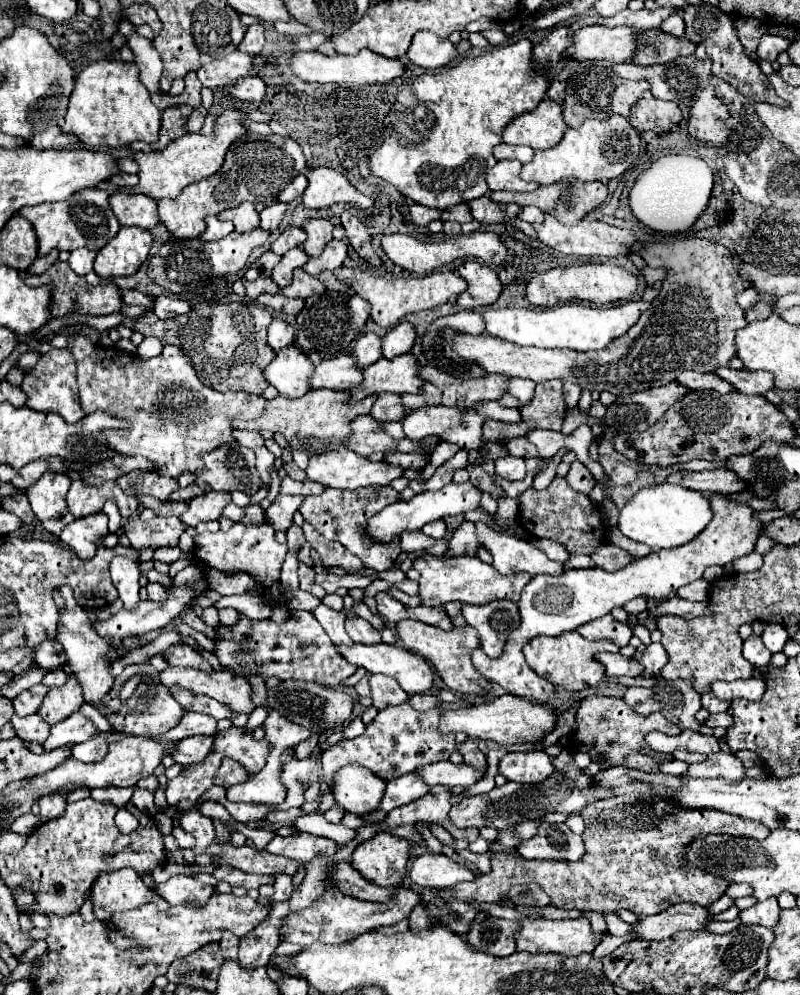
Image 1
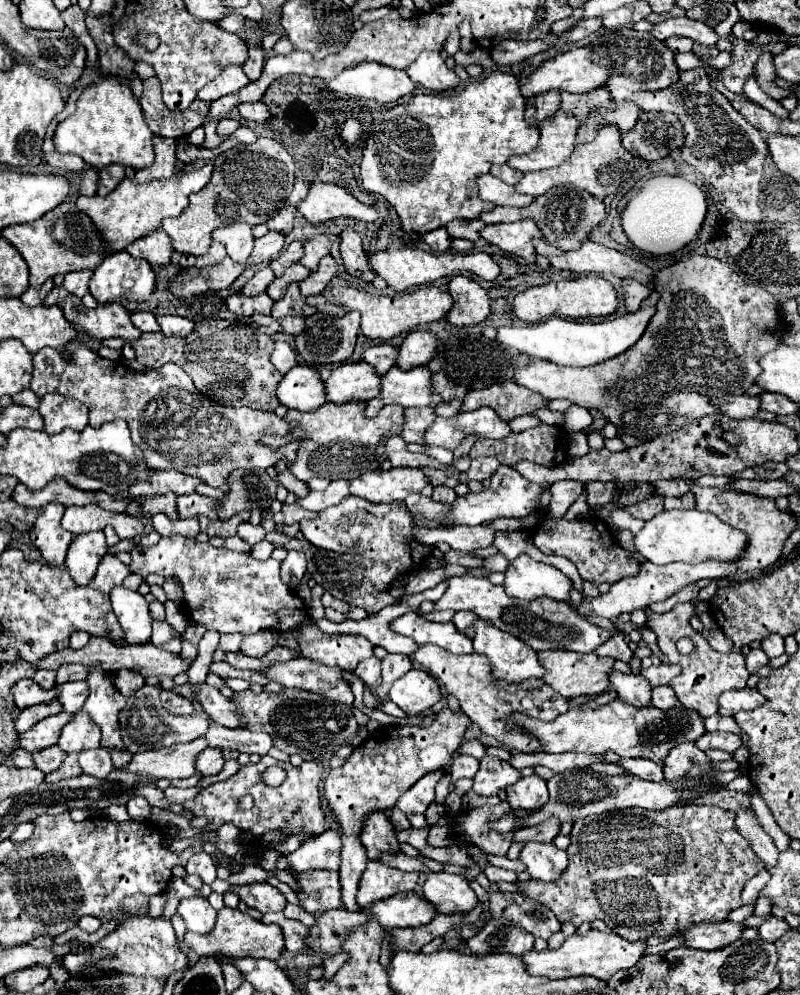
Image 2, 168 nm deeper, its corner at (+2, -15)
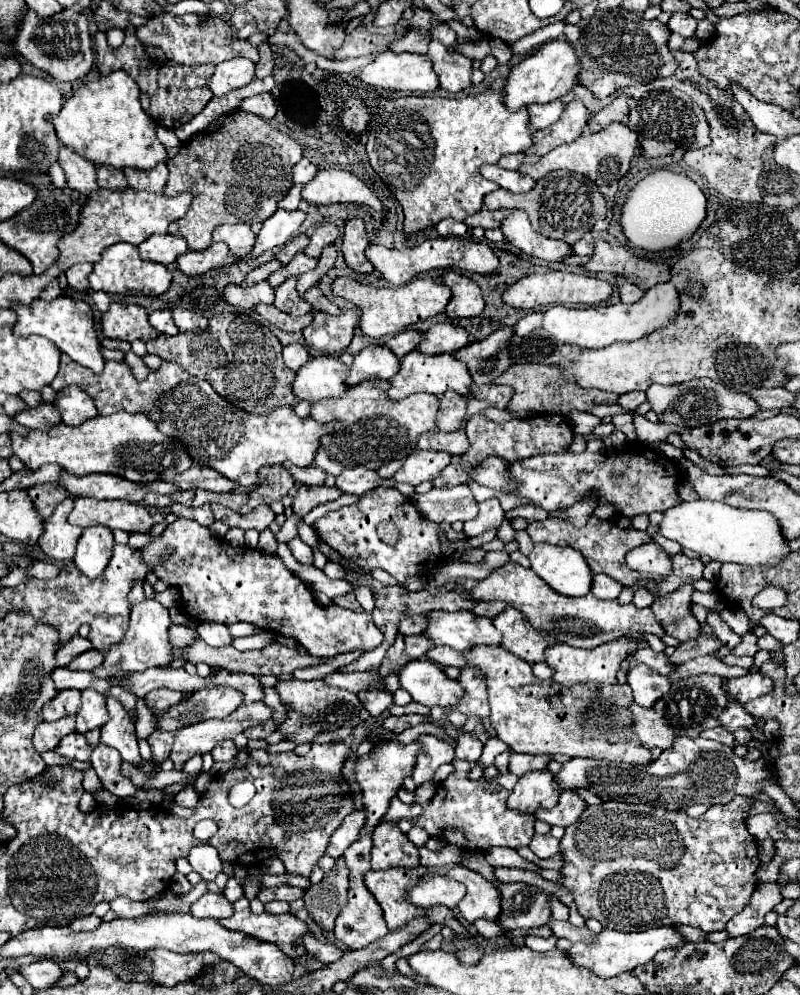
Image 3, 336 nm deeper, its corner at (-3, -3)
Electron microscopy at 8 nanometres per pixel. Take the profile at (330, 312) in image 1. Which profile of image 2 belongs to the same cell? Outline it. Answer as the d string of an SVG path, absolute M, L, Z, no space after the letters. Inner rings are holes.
M347 312L341 318L329 316L329 314L313 314L307 318L305 332L297 336L297 352L309 366L321 366L321 364L339 364L349 360L353 354L355 342L357 342L357 332L359 332L359 312Z

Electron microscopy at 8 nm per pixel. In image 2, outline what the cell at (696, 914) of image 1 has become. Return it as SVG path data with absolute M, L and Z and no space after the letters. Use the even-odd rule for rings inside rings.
M721 922L721 924L697 924L689 932L683 932L687 946L697 950L719 950L741 938L745 924Z

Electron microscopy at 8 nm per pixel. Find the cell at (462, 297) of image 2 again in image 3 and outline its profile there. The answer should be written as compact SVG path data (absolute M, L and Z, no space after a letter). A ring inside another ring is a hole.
M446 272L444 284L452 290L452 298L446 306L446 314L450 318L472 318L482 314L484 298L480 286L474 280L458 272Z

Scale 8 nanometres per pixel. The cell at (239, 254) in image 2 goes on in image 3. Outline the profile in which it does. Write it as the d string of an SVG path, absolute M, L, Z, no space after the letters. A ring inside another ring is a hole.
M222 224L214 230L214 242L226 242L234 256L246 256L256 242L256 234L250 224Z

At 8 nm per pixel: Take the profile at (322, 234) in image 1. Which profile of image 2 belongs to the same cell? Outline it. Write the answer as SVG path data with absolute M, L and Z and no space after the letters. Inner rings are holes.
M315 236L305 242L305 254L299 260L303 266L307 266L311 272L317 270L317 264L323 256L327 256L331 250L331 240L327 236Z

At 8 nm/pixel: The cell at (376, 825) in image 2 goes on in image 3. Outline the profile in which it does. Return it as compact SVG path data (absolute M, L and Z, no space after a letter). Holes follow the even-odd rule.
M380 822L372 834L372 868L386 870L392 866L418 866L418 848L398 828L396 822Z

